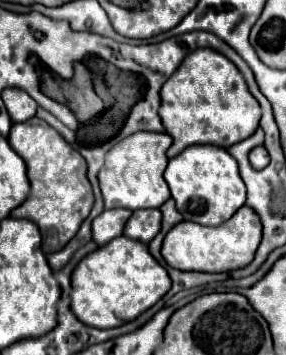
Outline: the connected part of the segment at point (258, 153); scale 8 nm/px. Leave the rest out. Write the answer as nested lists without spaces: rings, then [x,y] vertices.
[[[263,145],[259,147],[253,147],[251,153],[249,153],[249,161],[255,169],[263,169],[265,165],[269,165],[269,155],[267,155],[267,149]]]

